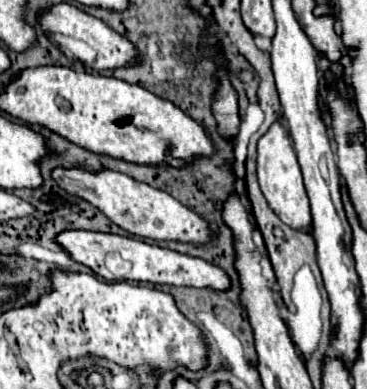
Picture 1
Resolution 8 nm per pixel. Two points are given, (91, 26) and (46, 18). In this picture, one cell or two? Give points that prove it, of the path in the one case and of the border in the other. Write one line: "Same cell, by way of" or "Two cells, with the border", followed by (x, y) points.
Same cell, by way of (71, 21)

